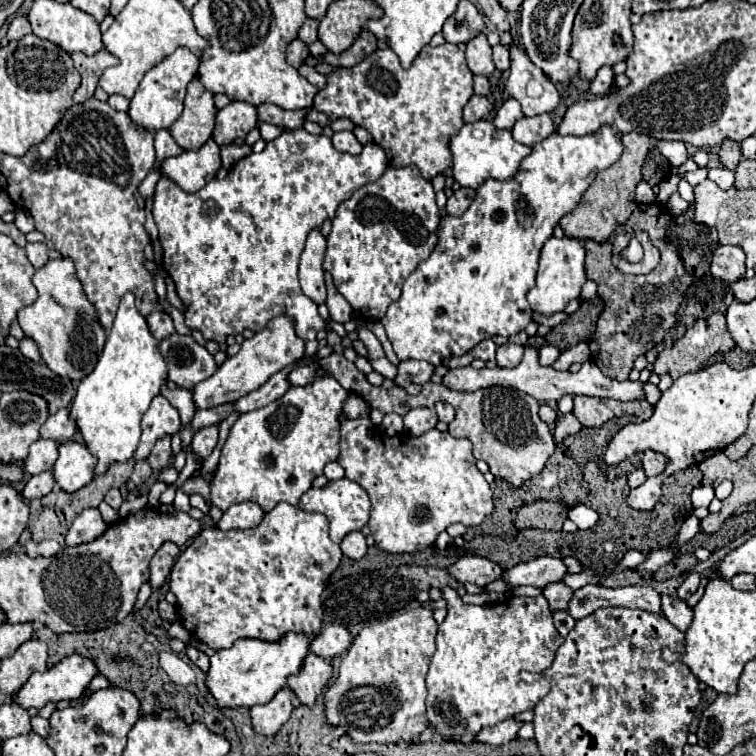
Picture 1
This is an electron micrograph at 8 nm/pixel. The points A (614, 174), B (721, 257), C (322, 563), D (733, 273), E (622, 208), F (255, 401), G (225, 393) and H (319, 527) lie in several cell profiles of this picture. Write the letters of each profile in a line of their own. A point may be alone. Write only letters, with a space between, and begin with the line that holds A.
A E
B D
C H
F
G

